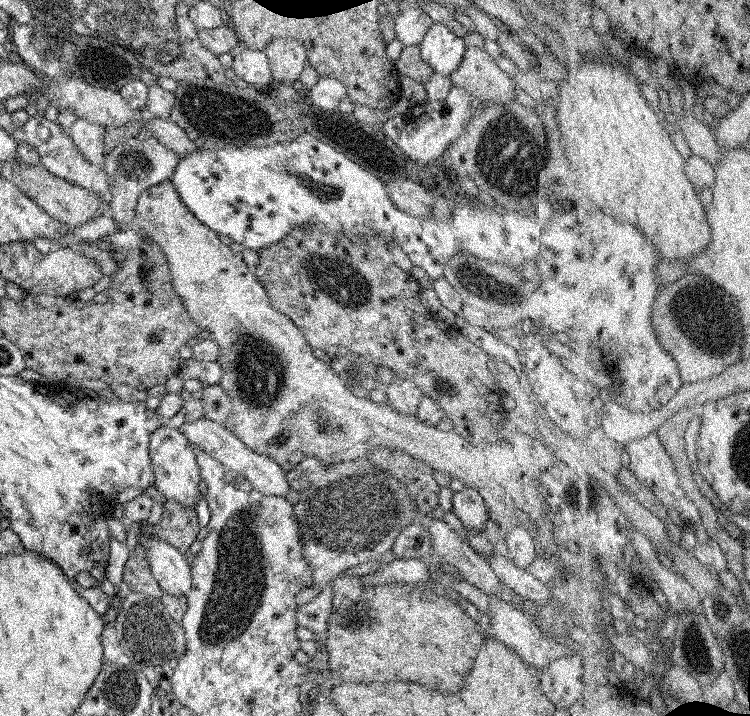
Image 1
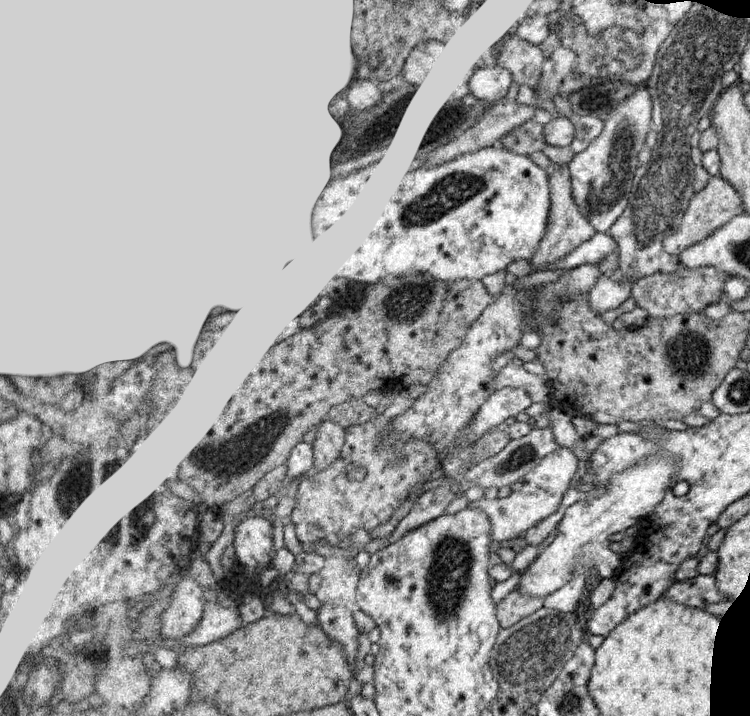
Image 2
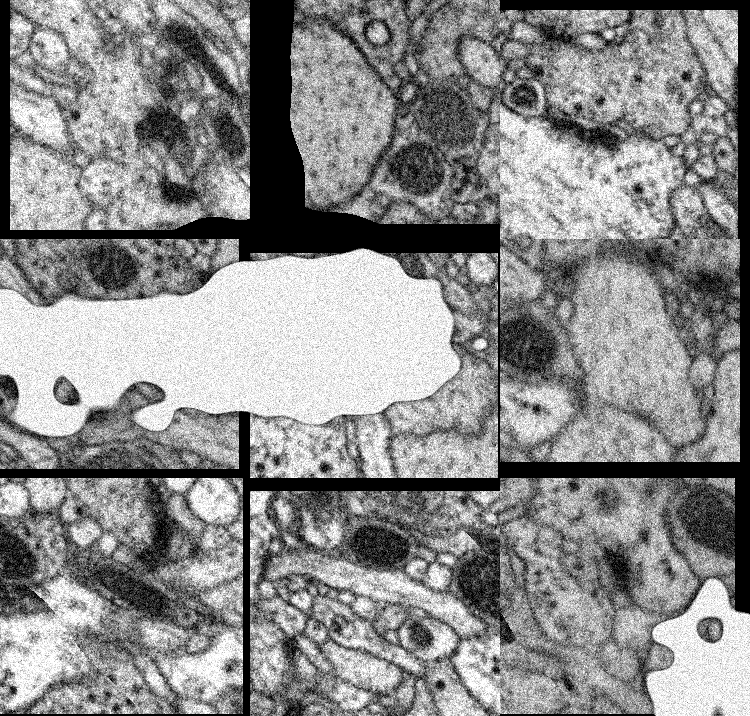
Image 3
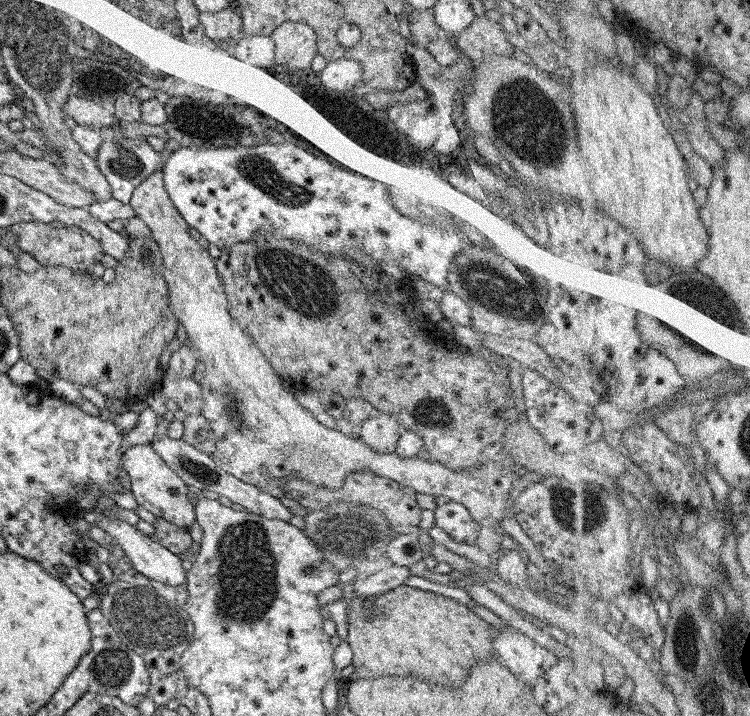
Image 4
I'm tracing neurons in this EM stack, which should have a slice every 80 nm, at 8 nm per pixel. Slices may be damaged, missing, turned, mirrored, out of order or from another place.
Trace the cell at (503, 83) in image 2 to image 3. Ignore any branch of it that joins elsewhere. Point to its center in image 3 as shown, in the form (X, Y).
(12, 499)

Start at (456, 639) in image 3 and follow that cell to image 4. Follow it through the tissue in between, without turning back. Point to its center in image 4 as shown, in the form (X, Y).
(125, 163)

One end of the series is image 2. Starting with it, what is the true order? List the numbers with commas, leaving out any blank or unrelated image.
2, 4, 1, 3

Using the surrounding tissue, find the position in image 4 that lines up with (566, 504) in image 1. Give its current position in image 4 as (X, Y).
(559, 519)

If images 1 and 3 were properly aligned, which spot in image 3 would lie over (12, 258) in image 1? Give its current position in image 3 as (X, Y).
(301, 715)

